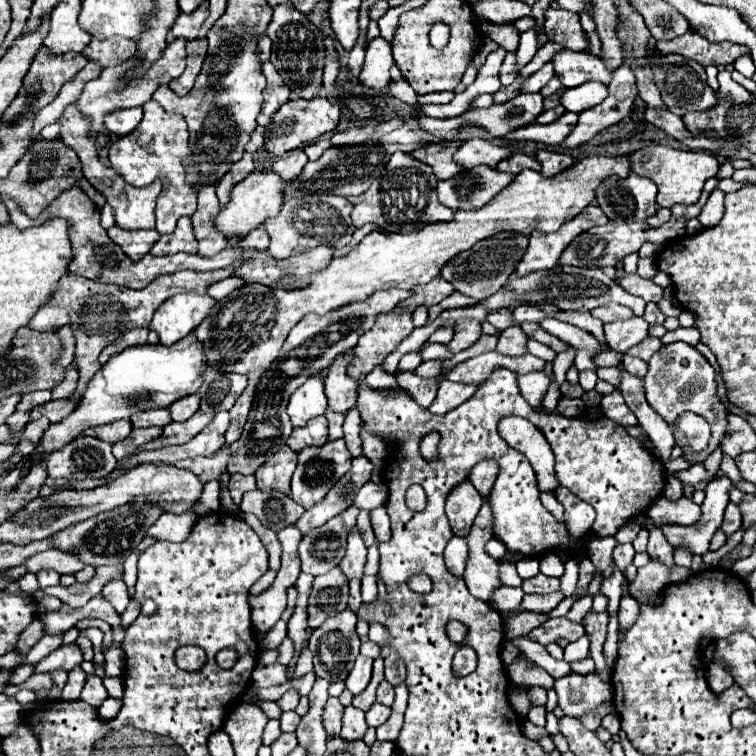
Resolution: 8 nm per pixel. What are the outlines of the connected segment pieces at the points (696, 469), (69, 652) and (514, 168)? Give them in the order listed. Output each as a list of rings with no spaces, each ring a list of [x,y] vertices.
[[[696,464],[687,470],[677,472],[675,477],[683,483],[691,483],[693,485],[701,481],[711,482],[718,478],[714,476],[711,477],[707,473],[704,464]]]
[[[69,643],[69,645],[61,645],[59,649],[55,649],[49,657],[45,657],[39,665],[37,671],[53,671],[53,669],[73,669],[75,665],[81,665],[83,661],[83,653],[79,649],[77,643]]]
[[[513,153],[511,157],[507,157],[505,161],[501,161],[501,163],[497,165],[497,171],[505,171],[505,173],[513,173],[513,175],[521,173],[523,169],[539,171],[539,169],[541,169],[541,165],[539,165],[533,157],[523,155],[523,153]]]

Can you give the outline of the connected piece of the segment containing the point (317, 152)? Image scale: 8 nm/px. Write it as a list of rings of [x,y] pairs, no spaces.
[[[321,137],[315,145],[305,147],[305,153],[307,153],[309,161],[313,161],[313,159],[319,159],[319,157],[329,149],[329,147],[331,147],[331,145],[329,145],[329,137]]]

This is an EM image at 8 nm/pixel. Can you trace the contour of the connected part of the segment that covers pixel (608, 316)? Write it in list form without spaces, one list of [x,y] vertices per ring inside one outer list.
[[[607,303],[603,307],[593,309],[593,317],[607,323],[607,321],[617,321],[617,319],[629,319],[629,317],[633,317],[633,311],[619,303]]]

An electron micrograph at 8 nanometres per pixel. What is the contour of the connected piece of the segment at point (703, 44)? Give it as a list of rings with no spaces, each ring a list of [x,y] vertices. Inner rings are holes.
[[[689,31],[671,41],[657,41],[655,47],[663,55],[679,53],[685,59],[693,59],[701,65],[717,65],[717,63],[733,63],[735,61],[735,53],[733,53],[735,45],[733,43],[729,43],[729,41],[711,43],[695,31]]]

